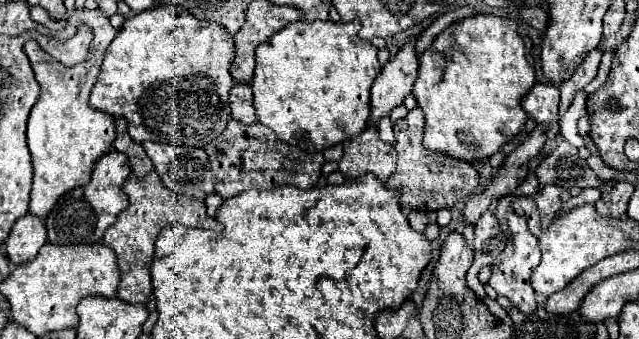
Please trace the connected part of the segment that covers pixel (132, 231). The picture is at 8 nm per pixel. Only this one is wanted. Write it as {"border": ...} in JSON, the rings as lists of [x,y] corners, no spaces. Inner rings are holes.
{"border":[[[152,171],[144,181],[138,181],[136,177],[130,177],[124,185],[122,191],[128,195],[130,207],[122,211],[116,219],[114,225],[108,227],[104,233],[104,245],[108,245],[116,253],[118,269],[122,275],[120,289],[118,289],[118,299],[126,303],[146,303],[152,297],[152,283],[150,283],[150,267],[152,267],[152,257],[154,257],[154,241],[158,239],[158,233],[172,223],[180,223],[184,227],[200,227],[200,229],[210,229],[214,233],[222,233],[222,223],[216,219],[208,217],[204,201],[180,197],[176,199],[176,193],[172,193],[164,183],[160,181],[158,173]]]}

